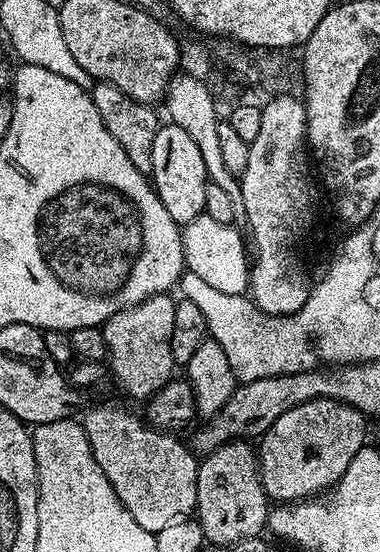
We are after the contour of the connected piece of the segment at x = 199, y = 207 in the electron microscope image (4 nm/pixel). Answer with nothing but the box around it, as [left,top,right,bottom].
[150,123,210,226]

